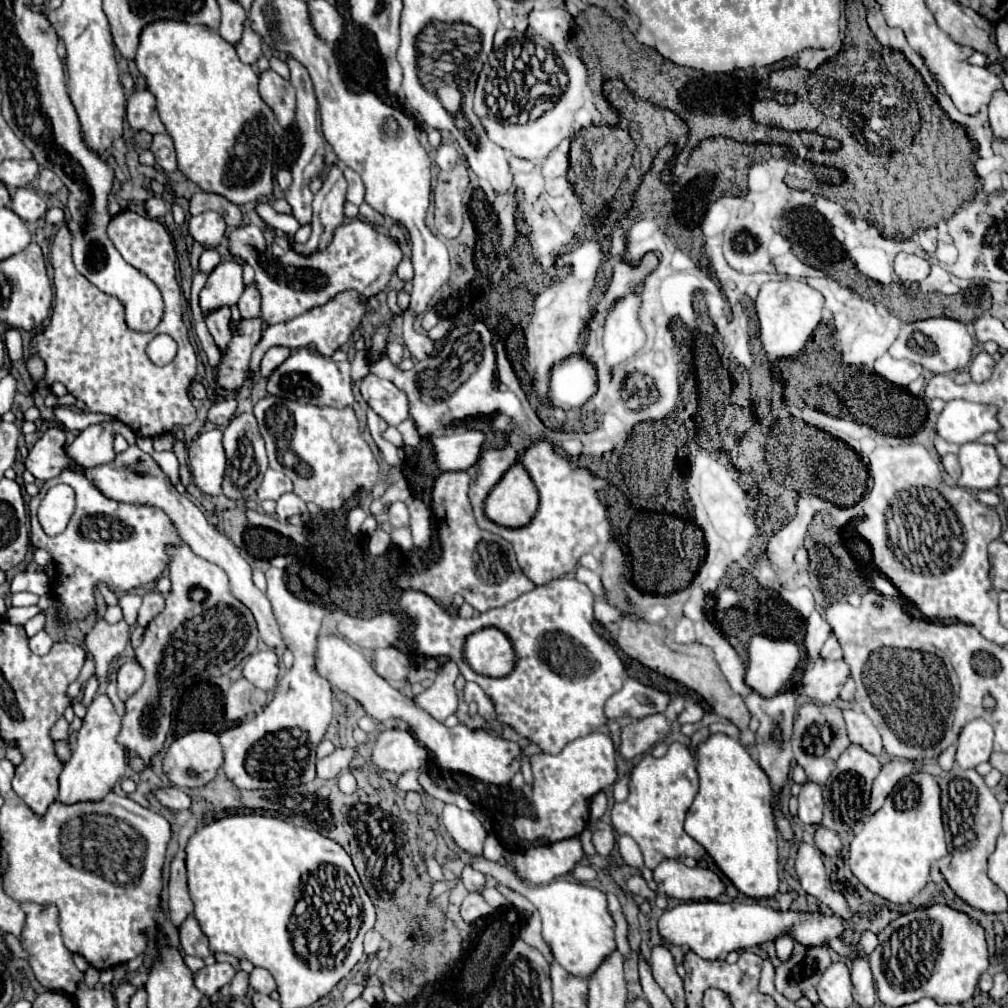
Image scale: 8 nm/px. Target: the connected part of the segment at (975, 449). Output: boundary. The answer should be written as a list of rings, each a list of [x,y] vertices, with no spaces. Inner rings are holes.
[[[965,443],[961,445],[961,451],[959,451],[959,463],[961,463],[961,477],[957,479],[957,485],[959,487],[965,487],[965,489],[995,489],[999,485],[999,475],[1001,475],[1001,461],[997,459],[997,453],[995,453],[995,447],[991,445],[981,445],[981,443]]]

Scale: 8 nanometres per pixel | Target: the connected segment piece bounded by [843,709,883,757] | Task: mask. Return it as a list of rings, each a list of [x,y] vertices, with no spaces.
[[[853,709],[843,711],[843,717],[845,717],[845,723],[847,723],[851,743],[855,743],[855,745],[863,747],[865,751],[869,751],[869,753],[879,757],[881,751],[883,751],[881,735],[873,727],[871,719],[863,711],[853,711]]]

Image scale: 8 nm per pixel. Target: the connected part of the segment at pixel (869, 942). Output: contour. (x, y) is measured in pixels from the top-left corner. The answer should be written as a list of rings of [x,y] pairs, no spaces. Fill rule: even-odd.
[[[863,931],[863,933],[861,933],[861,941],[859,941],[859,945],[861,945],[861,949],[869,955],[869,953],[879,945],[877,935],[875,935],[873,931]]]

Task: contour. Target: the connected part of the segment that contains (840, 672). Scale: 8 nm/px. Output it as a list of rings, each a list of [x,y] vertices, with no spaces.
[[[817,659],[817,663],[805,671],[799,693],[809,697],[815,703],[831,705],[849,677],[849,667],[843,659],[839,661],[825,661]]]

